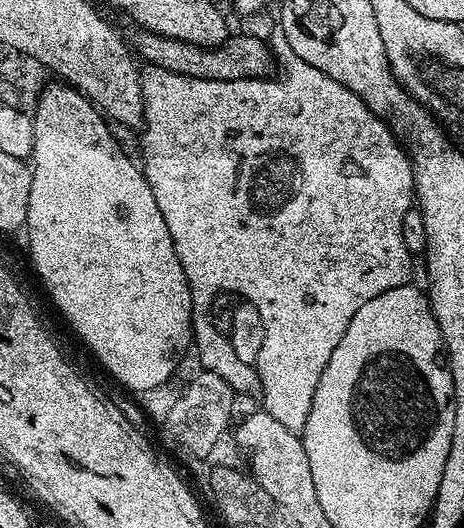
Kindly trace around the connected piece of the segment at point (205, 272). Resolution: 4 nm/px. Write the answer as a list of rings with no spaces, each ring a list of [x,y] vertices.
[[[280,30],[274,31],[271,47],[274,53],[281,55],[282,52],[285,55],[282,60],[280,57],[280,67],[282,64],[285,68],[293,68],[282,80],[262,78],[219,82],[187,78],[162,68],[146,67],[141,72],[145,122],[140,133],[140,163],[151,186],[151,194],[155,194],[155,203],[163,213],[163,222],[167,222],[167,230],[171,230],[175,254],[179,254],[183,274],[187,274],[194,313],[208,313],[209,304],[221,292],[231,292],[259,310],[263,318],[263,350],[259,350],[255,371],[261,375],[261,396],[265,399],[263,408],[271,414],[271,418],[275,418],[275,422],[300,434],[305,429],[307,414],[315,398],[315,386],[319,386],[319,378],[323,378],[323,366],[327,366],[331,350],[339,346],[339,338],[343,338],[347,326],[351,326],[351,318],[355,318],[359,306],[371,302],[371,298],[379,298],[379,294],[387,294],[387,290],[395,286],[410,283],[412,276],[409,275],[413,272],[415,260],[407,250],[407,242],[403,242],[403,218],[415,204],[413,162],[402,141],[394,135],[394,129],[386,127],[379,120],[365,120],[365,107],[353,93],[348,92],[347,86],[335,82],[335,78],[327,78],[323,70],[315,70],[315,66],[294,56],[287,38]]]

